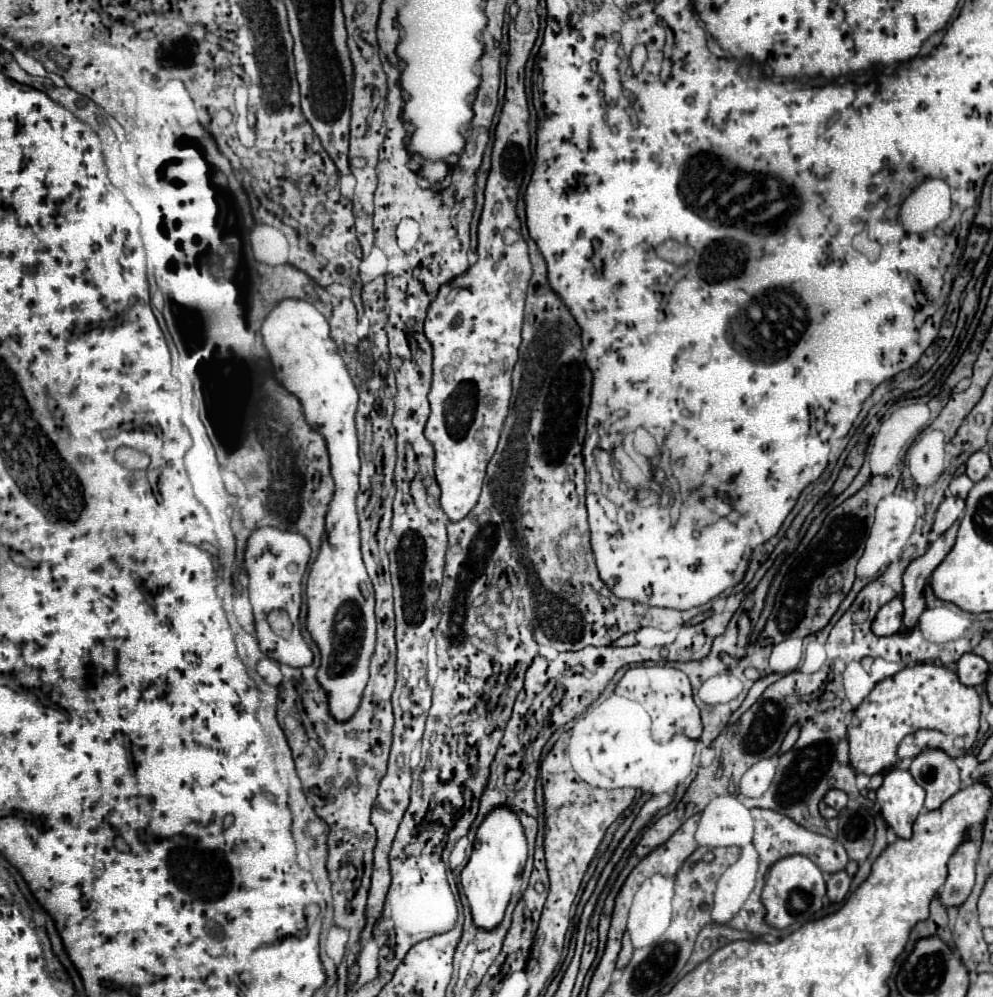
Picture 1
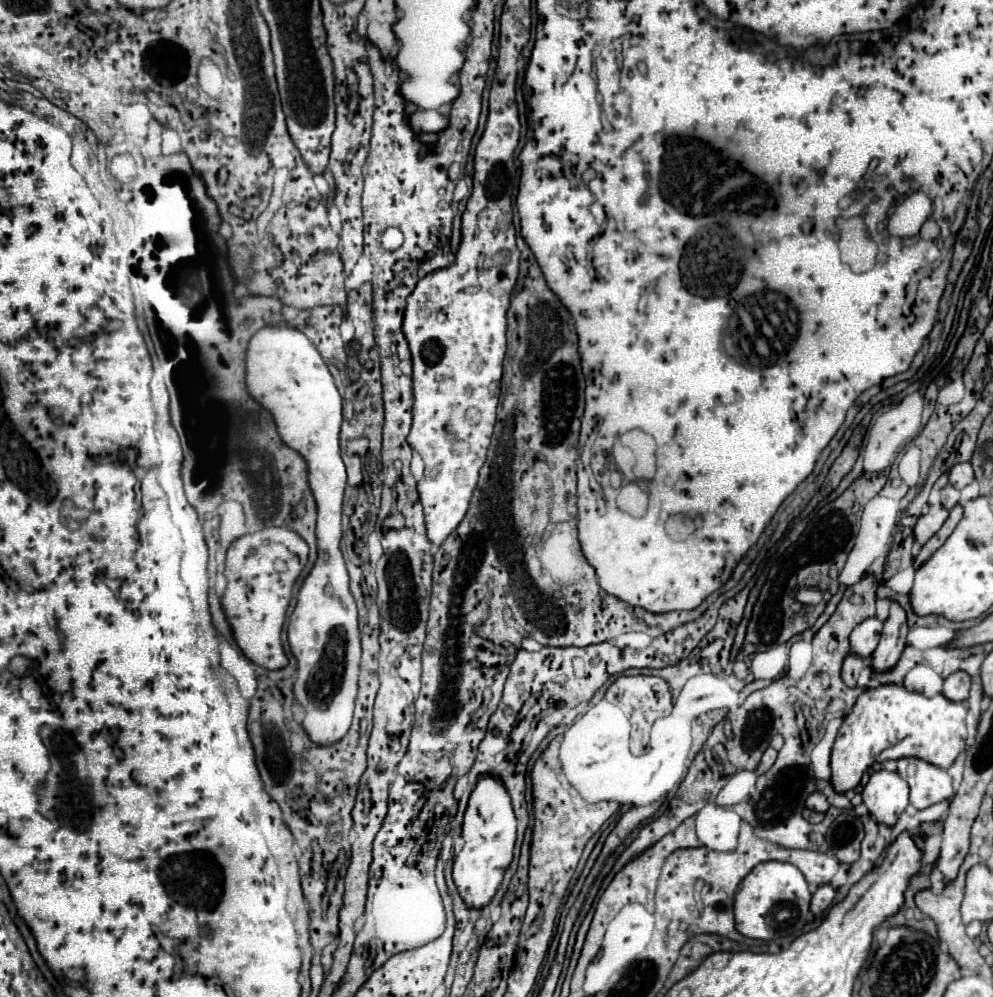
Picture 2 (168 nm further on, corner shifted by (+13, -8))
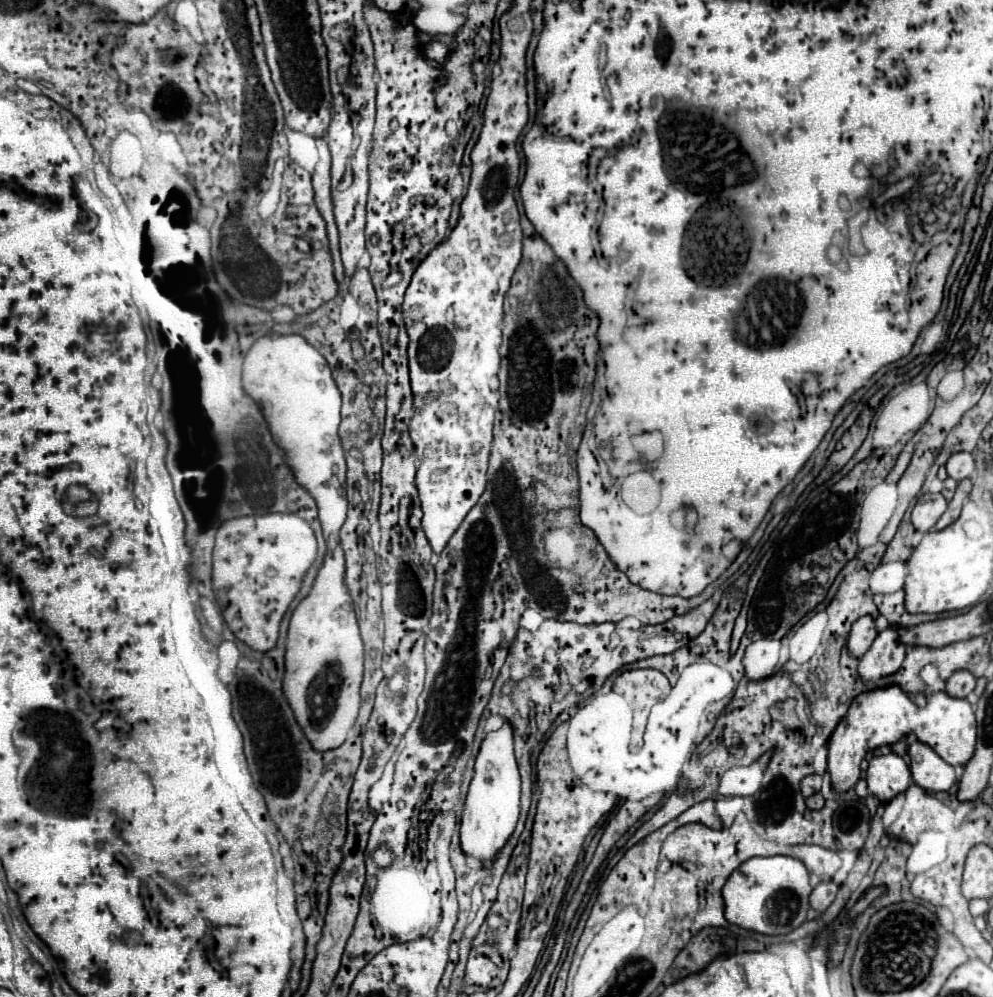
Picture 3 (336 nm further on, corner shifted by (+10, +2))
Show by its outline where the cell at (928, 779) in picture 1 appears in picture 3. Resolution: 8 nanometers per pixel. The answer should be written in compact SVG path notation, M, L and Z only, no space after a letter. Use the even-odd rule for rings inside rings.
M913 741L907 753L911 759L909 765L911 765L913 781L921 789L929 793L939 793L939 791L949 791L955 785L957 775L953 765L943 761L931 747L927 747L925 743Z

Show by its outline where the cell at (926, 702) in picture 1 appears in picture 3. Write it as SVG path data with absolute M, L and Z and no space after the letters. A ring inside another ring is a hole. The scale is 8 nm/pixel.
M899 685L877 687L857 695L849 707L849 725L847 715L837 725L833 735L829 737L829 773L831 785L835 791L849 791L859 781L859 765L865 759L867 751L883 745L893 745L903 737L914 733L915 737L929 745L941 759L951 765L965 765L975 751L975 715L965 699L949 697L945 691L933 693L927 697L925 707L913 703L913 699L903 693Z

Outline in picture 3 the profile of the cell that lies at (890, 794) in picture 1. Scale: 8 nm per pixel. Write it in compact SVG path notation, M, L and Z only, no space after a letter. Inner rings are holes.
M889 753L871 759L865 781L869 785L869 791L881 799L881 803L889 803L909 789L911 771L903 757Z

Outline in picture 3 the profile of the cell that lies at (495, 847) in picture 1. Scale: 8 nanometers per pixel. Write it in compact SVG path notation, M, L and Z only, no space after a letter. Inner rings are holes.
M507 723L489 735L485 735L481 751L475 759L475 775L469 785L469 793L465 799L465 807L461 813L461 849L465 855L475 857L479 861L493 861L509 841L509 837L515 831L517 819L519 819L519 771L513 755L513 733Z

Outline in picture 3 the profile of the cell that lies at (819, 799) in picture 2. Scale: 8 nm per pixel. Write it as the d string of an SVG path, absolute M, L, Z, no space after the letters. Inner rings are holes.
M807 775L801 783L801 791L805 797L811 797L821 791L821 775Z

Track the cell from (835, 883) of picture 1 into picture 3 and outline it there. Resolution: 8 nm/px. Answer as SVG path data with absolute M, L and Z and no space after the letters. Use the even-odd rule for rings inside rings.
M827 881L827 883L819 883L815 889L813 889L813 893L811 893L811 897L809 897L809 903L811 903L811 907L815 909L815 911L819 911L819 913L823 913L829 905L831 905L831 901L835 899L835 893L837 893L837 885L833 883L833 881Z

